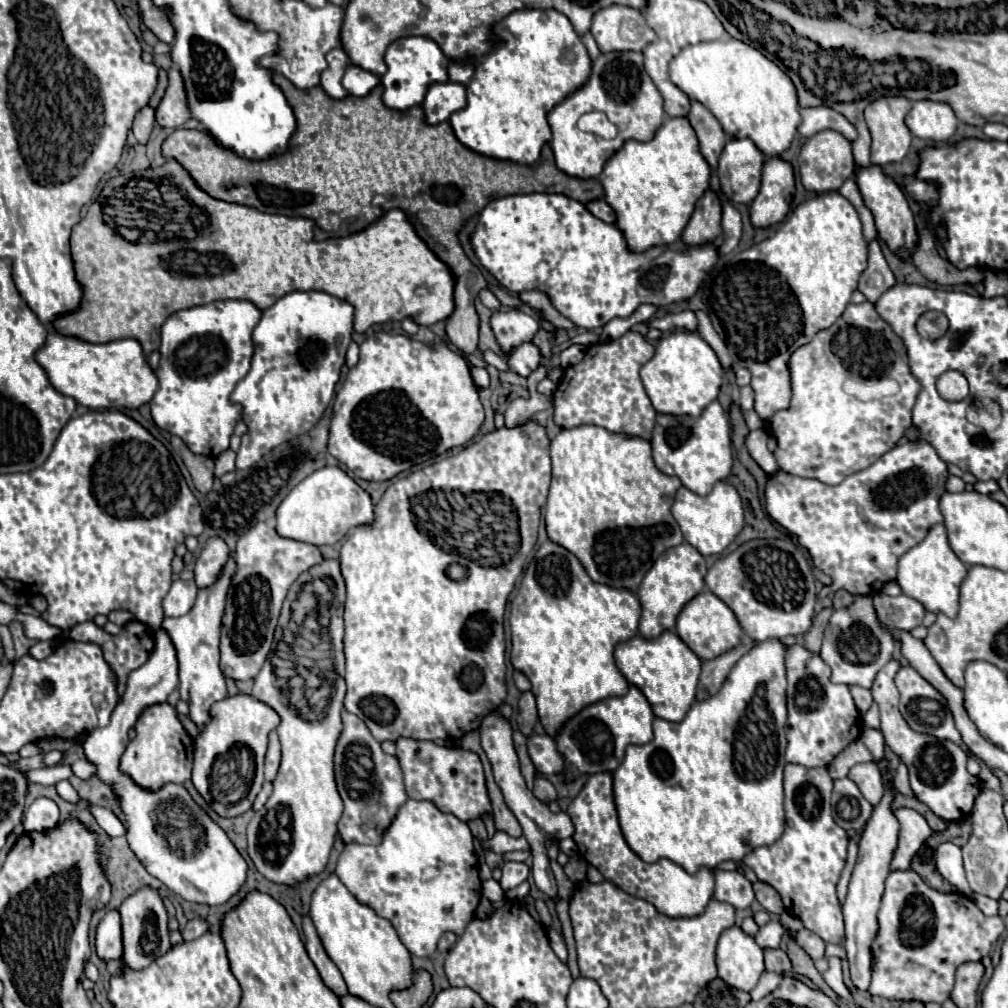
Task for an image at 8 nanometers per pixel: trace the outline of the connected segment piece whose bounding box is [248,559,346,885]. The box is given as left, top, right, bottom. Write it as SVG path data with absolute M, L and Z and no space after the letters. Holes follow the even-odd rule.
M324 559L320 565L304 571L296 579L284 601L274 641L278 649L282 649L282 643L300 643L300 631L292 627L292 603L296 603L296 595L300 595L304 587L312 587L312 583L316 583L316 587L318 583L324 583L328 587L328 595L332 595L332 599L328 599L328 651L324 651L324 647L318 645L320 639L316 639L316 653L318 649L322 649L322 653L330 653L332 671L326 671L324 665L314 665L320 667L320 673L312 675L316 677L316 681L312 681L310 685L306 683L304 691L298 695L298 701L292 701L288 699L288 693L280 687L274 665L268 659L256 675L252 689L252 697L260 699L280 715L280 725L276 727L276 733L282 743L282 763L276 779L284 777L286 787L274 787L264 809L258 811L248 823L248 855L266 879L286 885L324 871L334 843L336 825L342 815L342 799L334 781L334 747L342 731L340 713L346 695L346 665L342 651L342 613L346 600L346 585L340 573L338 559ZM292 631L296 631L296 635L292 635ZM326 673L332 677L326 677Z

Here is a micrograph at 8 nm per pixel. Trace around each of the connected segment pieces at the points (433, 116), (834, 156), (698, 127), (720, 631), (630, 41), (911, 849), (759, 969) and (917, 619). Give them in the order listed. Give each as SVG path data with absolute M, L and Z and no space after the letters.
M434 83L422 103L430 125L446 121L454 111L466 105L466 87L460 83Z
M820 131L814 137L810 137L802 145L798 165L800 165L800 177L802 177L804 189L814 191L814 193L838 191L842 187L842 183L852 177L854 167L856 167L850 141L844 139L844 135L840 135L838 131Z
M692 101L688 119L698 135L698 143L700 143L700 153L704 155L704 159L708 161L708 165L712 169L718 167L718 157L724 149L724 143L728 141L722 125L718 123L718 119L698 101Z
M702 591L682 607L680 615L676 617L676 633L700 659L714 659L740 643L742 627L732 609L720 597L716 597L712 591Z
M610 5L600 9L594 19L590 33L594 35L600 51L642 51L648 43L656 41L656 33L644 23L638 9Z
M902 807L902 809L896 809L894 815L900 823L900 835L898 835L898 847L894 851L890 869L904 871L904 869L910 869L910 859L923 846L924 841L932 835L932 829L928 827L926 819L914 809Z
M732 925L720 933L716 947L716 965L718 977L728 985L742 991L752 991L764 973L762 949L754 937L744 933L738 925Z
M886 593L874 595L874 605L878 611L878 619L890 629L912 631L914 627L922 625L926 609L908 595L890 597Z

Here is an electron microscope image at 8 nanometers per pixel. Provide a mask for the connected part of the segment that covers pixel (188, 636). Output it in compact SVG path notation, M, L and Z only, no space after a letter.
M230 557L226 567L222 569L220 579L210 589L198 591L196 603L194 603L192 611L188 611L188 615L162 621L162 629L168 633L174 649L176 649L180 697L188 703L188 707L190 707L188 717L196 723L198 729L202 729L212 719L210 717L212 703L228 697L224 675L218 667L218 643L220 643L220 625L222 625L222 615L224 615L226 591L230 587L230 577L232 577L234 569L236 569L236 563L234 563L234 557Z

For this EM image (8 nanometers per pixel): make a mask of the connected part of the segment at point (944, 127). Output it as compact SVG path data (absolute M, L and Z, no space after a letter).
M924 99L912 103L910 113L906 115L906 125L912 131L912 135L920 139L946 141L954 135L958 127L958 117L954 115L948 103L936 103Z

